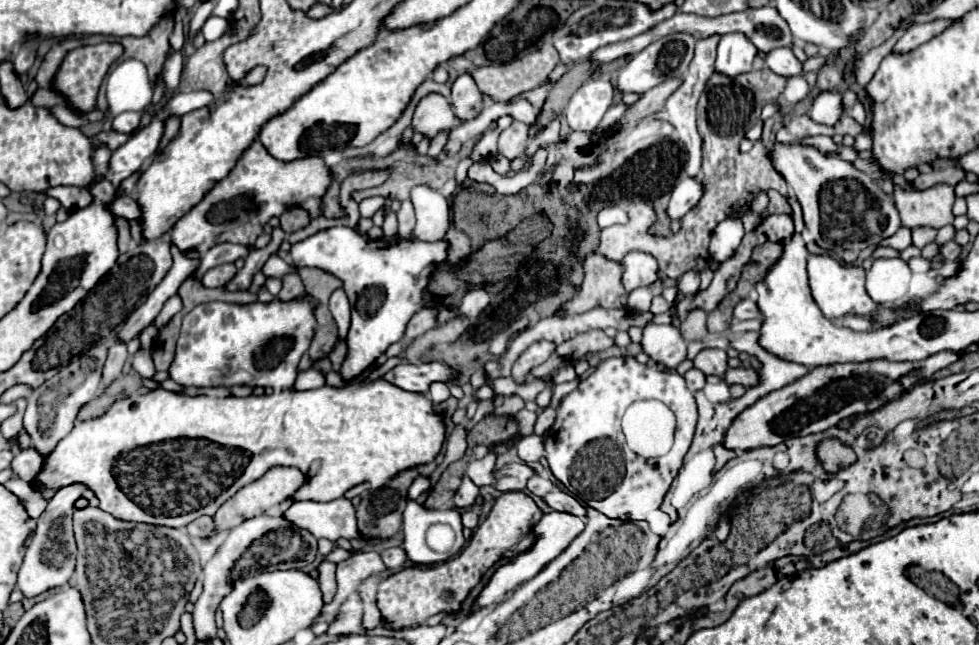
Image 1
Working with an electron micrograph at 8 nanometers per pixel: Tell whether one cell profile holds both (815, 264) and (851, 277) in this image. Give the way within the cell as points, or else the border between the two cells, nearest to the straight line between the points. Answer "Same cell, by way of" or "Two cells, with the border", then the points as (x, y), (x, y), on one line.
Same cell, by way of (845, 285)

